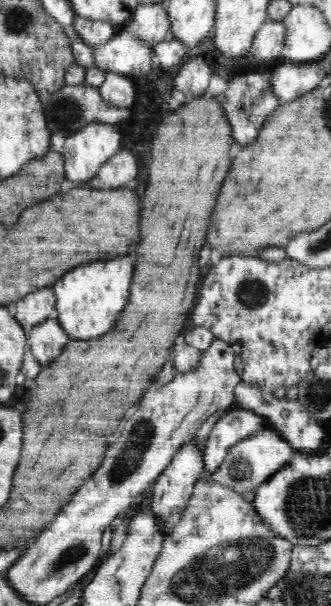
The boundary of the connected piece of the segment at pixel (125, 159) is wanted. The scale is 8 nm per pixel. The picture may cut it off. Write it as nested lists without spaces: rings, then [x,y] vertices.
[[[121,150],[99,168],[89,184],[93,188],[121,188],[135,180],[137,174],[139,174],[137,158],[131,152]]]

